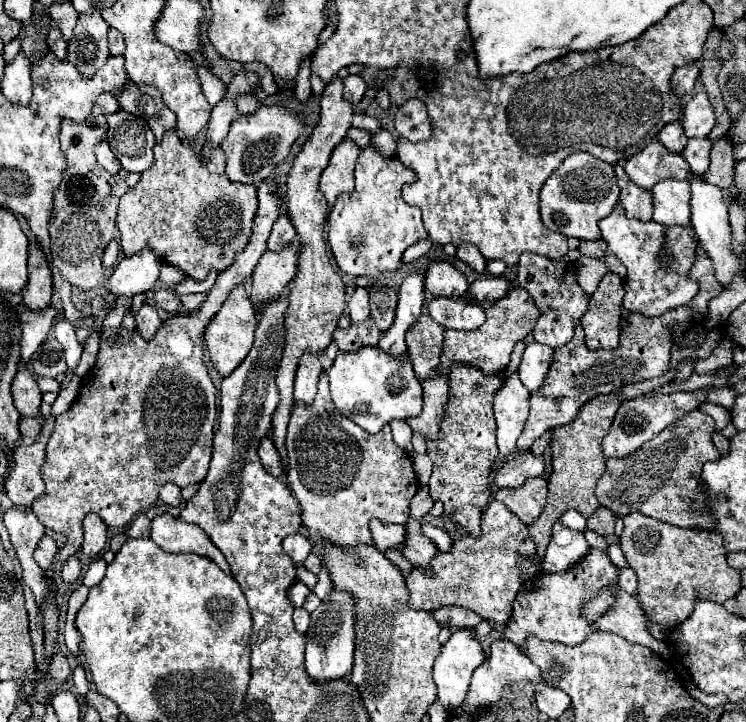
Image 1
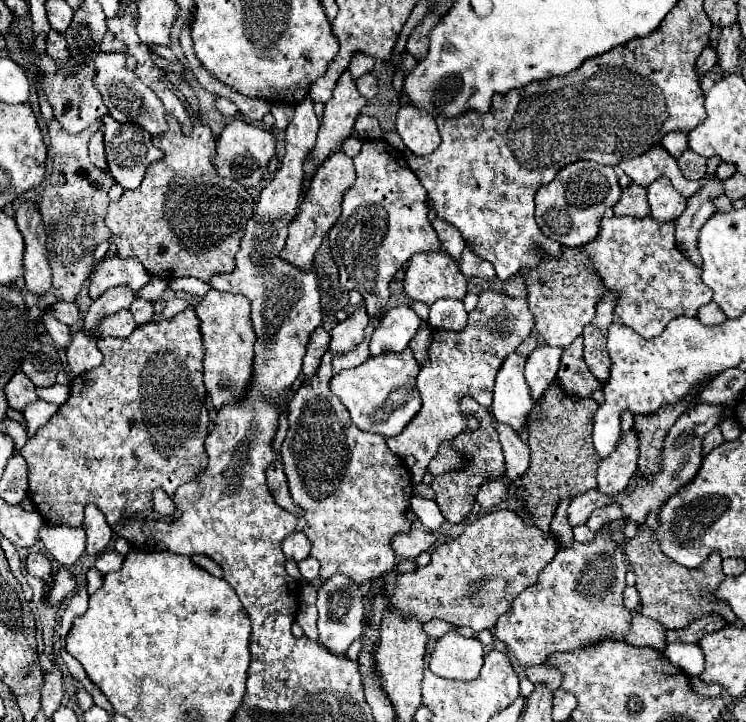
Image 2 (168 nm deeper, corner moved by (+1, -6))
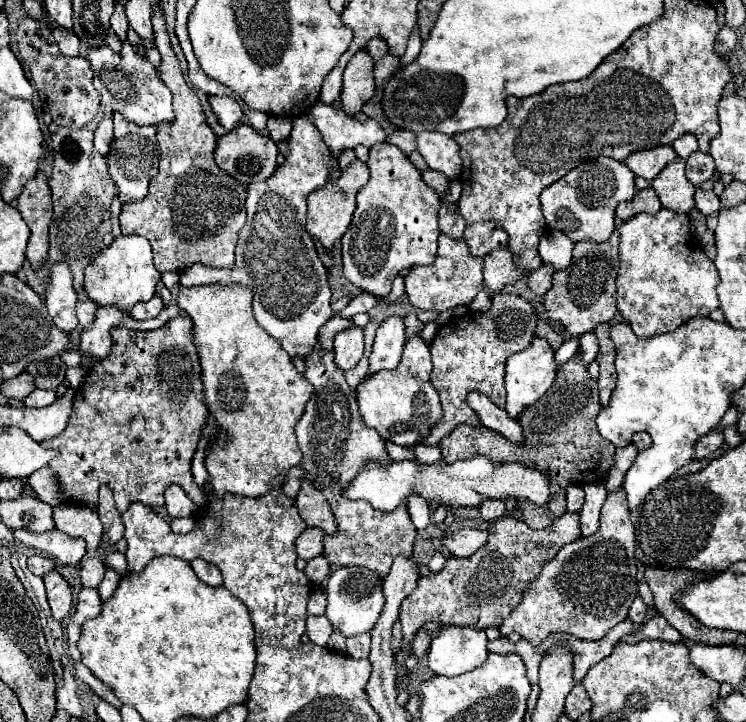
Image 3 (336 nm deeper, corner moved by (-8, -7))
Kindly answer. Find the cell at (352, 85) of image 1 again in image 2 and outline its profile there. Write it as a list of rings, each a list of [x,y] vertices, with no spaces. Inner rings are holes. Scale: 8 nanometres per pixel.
[[[365,73],[365,75],[361,75],[361,77],[357,79],[357,87],[359,87],[361,95],[363,95],[367,101],[371,101],[371,99],[375,97],[375,93],[377,93],[377,77],[375,77],[373,73]]]

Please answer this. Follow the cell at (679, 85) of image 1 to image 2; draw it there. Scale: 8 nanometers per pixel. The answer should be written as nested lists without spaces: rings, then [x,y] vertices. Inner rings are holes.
[[[707,45],[701,53],[701,57],[697,59],[697,71],[699,75],[705,75],[707,71],[711,71],[717,65],[717,51],[713,45]]]

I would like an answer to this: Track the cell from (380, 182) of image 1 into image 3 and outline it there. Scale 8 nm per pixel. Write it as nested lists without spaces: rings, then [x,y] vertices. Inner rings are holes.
[[[374,144],[366,164],[370,168],[370,180],[358,192],[354,218],[342,236],[342,262],[344,276],[354,286],[376,298],[384,298],[390,294],[392,280],[400,270],[434,262],[440,236],[440,198],[424,184],[408,156],[392,144]]]

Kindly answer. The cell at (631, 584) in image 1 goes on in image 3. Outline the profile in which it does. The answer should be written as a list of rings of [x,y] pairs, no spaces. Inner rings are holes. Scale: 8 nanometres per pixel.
[[[640,596],[634,598],[632,606],[630,606],[630,612],[628,612],[628,620],[636,622],[636,624],[642,624],[646,620],[646,614],[648,614],[648,608],[644,604],[644,600]]]

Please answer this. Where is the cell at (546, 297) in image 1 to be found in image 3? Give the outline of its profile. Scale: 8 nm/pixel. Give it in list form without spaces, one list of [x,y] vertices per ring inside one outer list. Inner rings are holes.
[[[612,232],[612,236],[602,244],[590,244],[590,242],[576,242],[574,244],[574,258],[572,264],[562,270],[554,272],[552,276],[552,288],[544,296],[544,310],[548,320],[554,326],[564,328],[566,336],[580,338],[584,332],[592,332],[600,322],[610,322],[616,314],[616,274],[618,274],[618,234]]]

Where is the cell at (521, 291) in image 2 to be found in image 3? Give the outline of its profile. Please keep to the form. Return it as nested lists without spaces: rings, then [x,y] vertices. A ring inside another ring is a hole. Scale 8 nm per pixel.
[[[542,264],[534,274],[528,276],[528,288],[538,294],[538,296],[544,296],[548,292],[548,288],[552,286],[552,272],[554,268],[550,264]]]

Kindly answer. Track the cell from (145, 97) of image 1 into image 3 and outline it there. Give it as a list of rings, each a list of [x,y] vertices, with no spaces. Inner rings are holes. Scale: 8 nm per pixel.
[[[124,40],[120,52],[112,52],[108,46],[90,48],[86,56],[94,70],[94,86],[102,96],[102,104],[110,106],[114,112],[120,112],[126,120],[140,126],[156,126],[160,122],[172,120],[172,92],[158,78],[156,68],[146,60],[134,54],[132,44]]]

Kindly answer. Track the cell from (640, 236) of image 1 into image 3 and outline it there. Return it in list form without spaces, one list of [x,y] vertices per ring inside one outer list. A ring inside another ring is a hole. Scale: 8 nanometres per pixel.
[[[662,208],[658,214],[638,214],[638,216],[634,216],[634,218],[630,218],[630,220],[626,220],[626,222],[620,222],[620,224],[616,224],[616,232],[620,234],[620,272],[618,272],[618,278],[616,278],[616,286],[618,286],[618,296],[616,296],[616,302],[618,302],[618,312],[622,314],[622,318],[630,324],[630,328],[634,330],[634,334],[638,336],[638,338],[654,338],[654,336],[660,336],[660,334],[666,334],[666,332],[672,332],[672,330],[676,330],[678,326],[682,326],[686,320],[690,320],[690,318],[694,318],[694,316],[708,316],[712,310],[716,310],[718,308],[718,296],[716,296],[716,284],[718,284],[718,272],[716,272],[716,268],[714,268],[714,262],[712,260],[708,260],[708,256],[704,254],[704,250],[700,248],[700,244],[698,244],[698,248],[696,248],[696,244],[694,244],[694,240],[692,240],[692,232],[690,232],[690,222],[688,222],[688,216],[686,214],[676,214],[676,212],[672,212],[672,210],[666,210],[666,208]]]

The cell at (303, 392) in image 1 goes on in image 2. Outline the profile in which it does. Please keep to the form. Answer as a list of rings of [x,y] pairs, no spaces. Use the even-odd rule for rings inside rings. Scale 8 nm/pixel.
[[[317,327],[313,333],[311,333],[311,339],[307,343],[307,353],[305,353],[305,359],[303,359],[303,377],[311,377],[319,363],[321,363],[321,357],[325,355],[329,347],[329,333],[323,329],[323,327]]]

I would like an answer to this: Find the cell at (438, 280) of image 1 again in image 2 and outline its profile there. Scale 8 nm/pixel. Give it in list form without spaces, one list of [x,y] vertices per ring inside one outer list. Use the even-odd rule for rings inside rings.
[[[445,251],[417,253],[407,265],[403,291],[413,301],[433,305],[443,297],[463,299],[467,295],[467,279],[459,271],[459,263]]]

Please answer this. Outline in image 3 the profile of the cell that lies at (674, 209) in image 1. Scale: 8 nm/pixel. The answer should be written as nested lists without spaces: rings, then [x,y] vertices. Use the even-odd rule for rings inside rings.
[[[684,160],[668,164],[660,176],[652,180],[652,188],[656,190],[662,206],[672,212],[690,212],[694,208],[696,188],[684,176]]]

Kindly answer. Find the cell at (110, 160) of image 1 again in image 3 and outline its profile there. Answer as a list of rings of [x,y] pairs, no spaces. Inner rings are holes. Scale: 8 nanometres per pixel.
[[[104,120],[98,124],[96,134],[94,134],[94,146],[102,156],[108,156],[110,150],[110,142],[112,142],[112,122]]]

